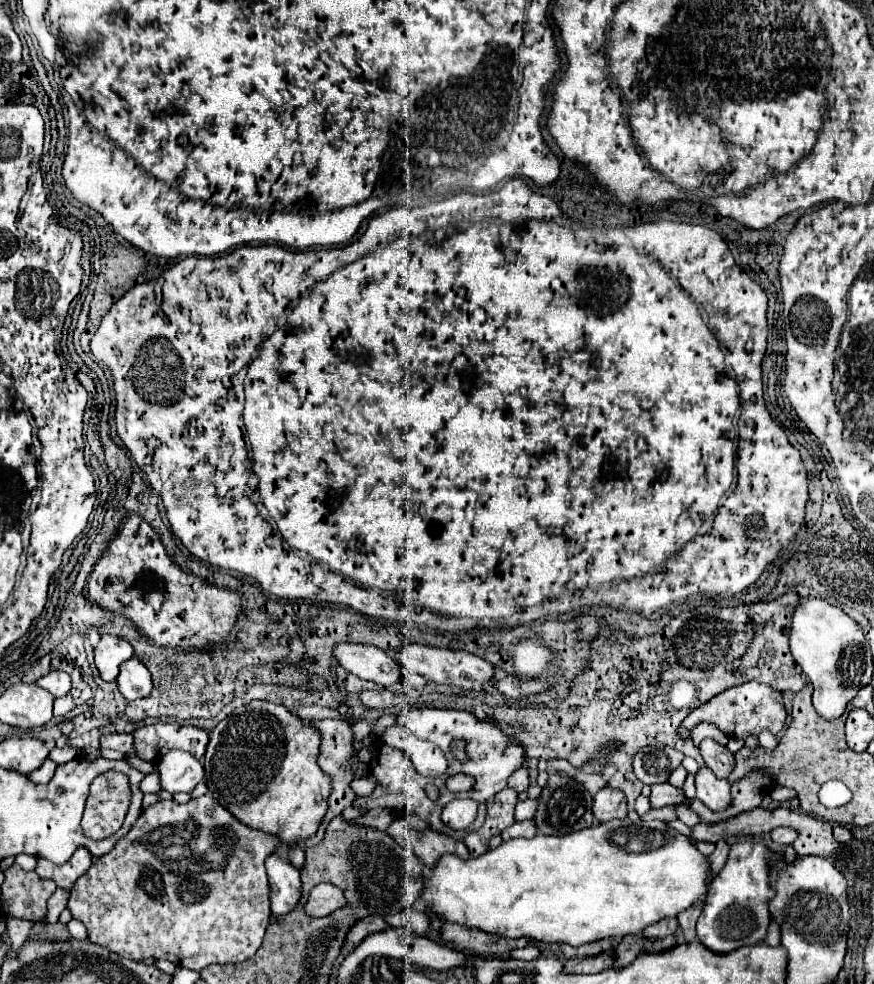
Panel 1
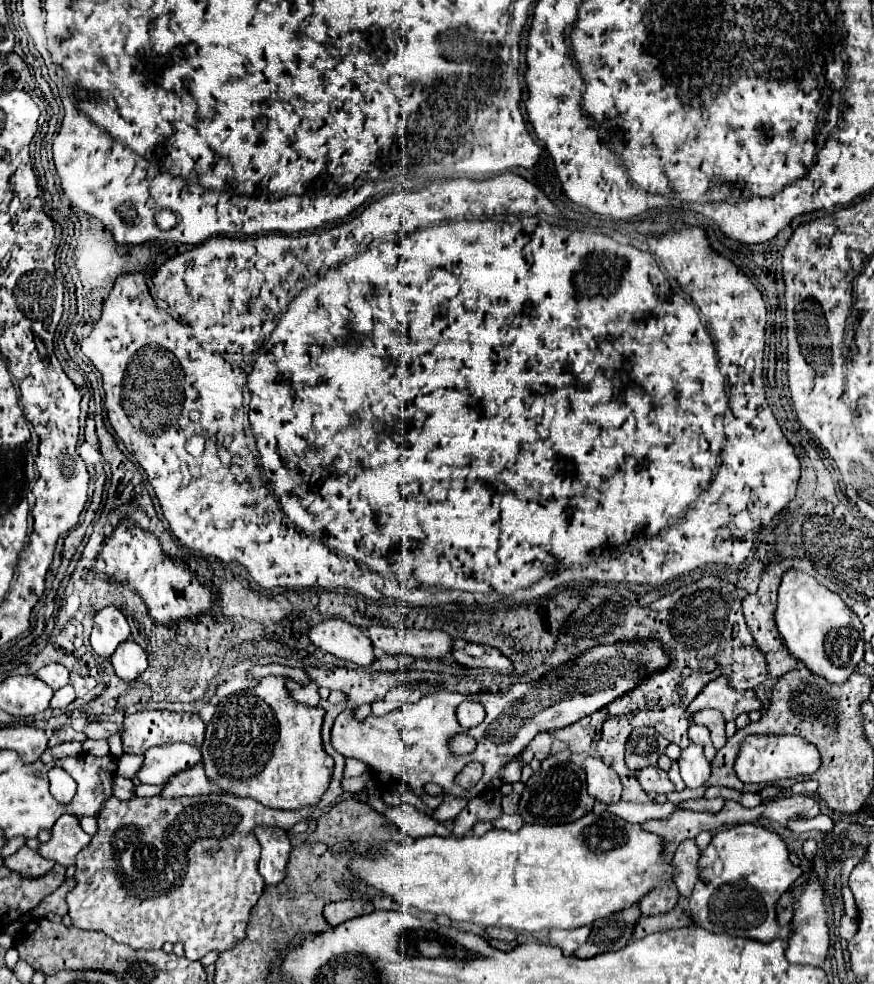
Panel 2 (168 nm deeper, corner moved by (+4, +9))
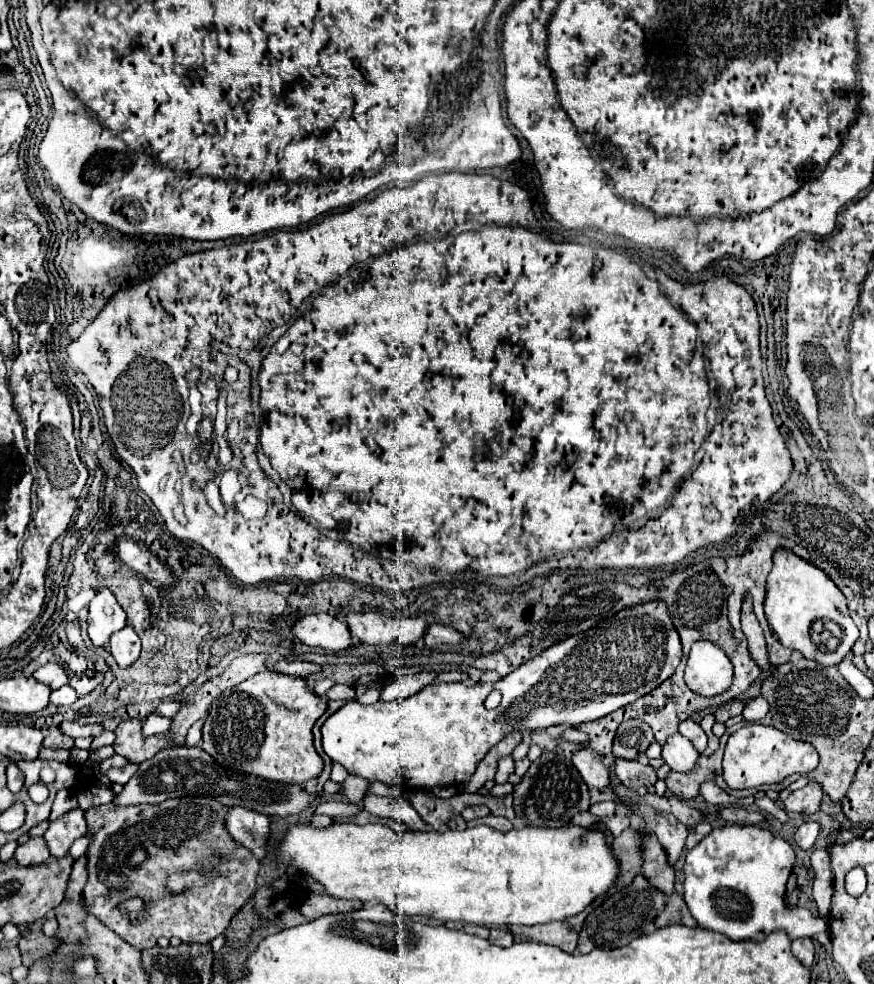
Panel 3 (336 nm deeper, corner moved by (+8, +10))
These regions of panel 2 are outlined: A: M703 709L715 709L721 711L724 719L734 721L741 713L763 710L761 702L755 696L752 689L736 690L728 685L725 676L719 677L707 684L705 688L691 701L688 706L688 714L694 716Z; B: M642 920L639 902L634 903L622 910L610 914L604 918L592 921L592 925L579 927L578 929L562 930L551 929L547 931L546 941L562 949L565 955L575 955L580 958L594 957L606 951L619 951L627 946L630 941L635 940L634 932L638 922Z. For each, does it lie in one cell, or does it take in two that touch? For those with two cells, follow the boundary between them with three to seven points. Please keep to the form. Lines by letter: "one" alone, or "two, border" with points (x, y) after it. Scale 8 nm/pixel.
A: one
B: two, border (590, 926), (584, 943), (576, 949), (575, 953)

